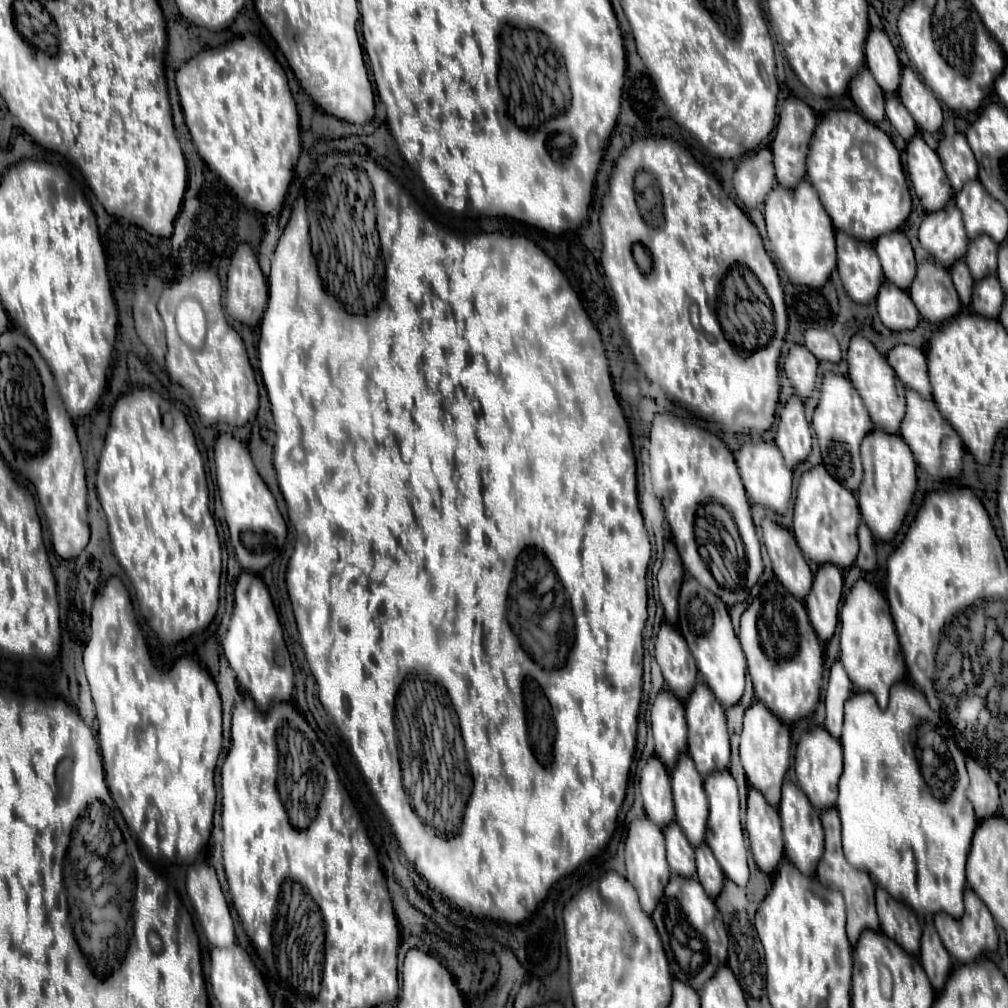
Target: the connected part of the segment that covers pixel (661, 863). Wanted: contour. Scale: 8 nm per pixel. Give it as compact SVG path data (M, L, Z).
M647 816L635 818L629 826L629 834L625 840L625 866L627 866L629 882L633 882L633 886L637 886L637 890L639 890L643 910L647 914L651 914L653 906L663 896L663 888L671 878L671 870L669 870L669 862L665 858L663 830L661 830L661 826L651 822Z

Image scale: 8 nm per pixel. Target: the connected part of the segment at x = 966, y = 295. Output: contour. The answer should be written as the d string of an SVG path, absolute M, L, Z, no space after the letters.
M957 260L949 268L949 272L951 272L953 284L957 286L957 292L961 294L963 306L969 306L969 298L971 298L971 290L973 290L973 276L971 276L969 268L965 266L965 260Z

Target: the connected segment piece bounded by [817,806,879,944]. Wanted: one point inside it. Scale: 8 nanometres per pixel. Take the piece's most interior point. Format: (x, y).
(857, 888)

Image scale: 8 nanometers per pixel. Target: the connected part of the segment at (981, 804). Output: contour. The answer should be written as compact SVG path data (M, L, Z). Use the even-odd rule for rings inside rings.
M967 760L967 772L971 778L969 786L969 800L975 808L977 818L987 818L999 812L999 788L997 782L991 778L991 772L979 764L977 760Z

